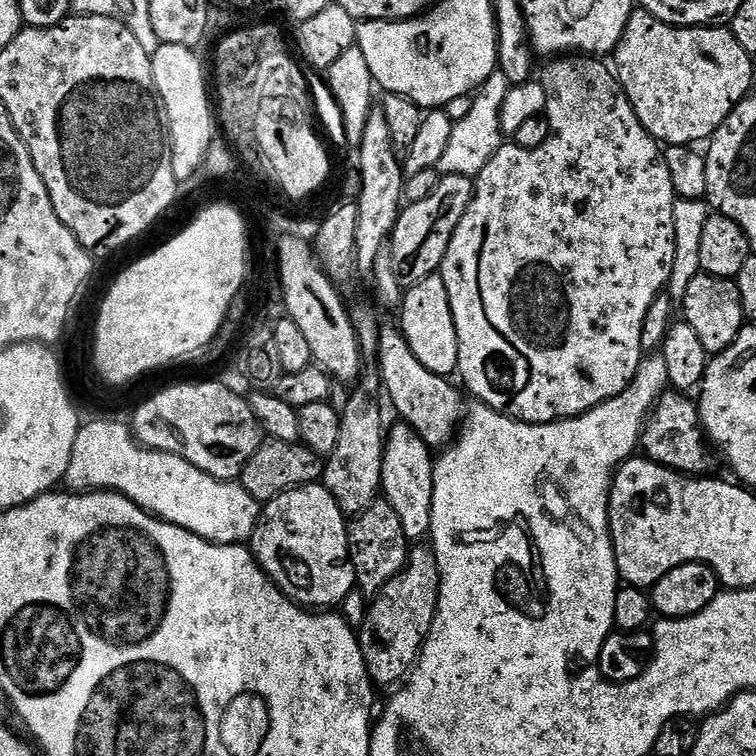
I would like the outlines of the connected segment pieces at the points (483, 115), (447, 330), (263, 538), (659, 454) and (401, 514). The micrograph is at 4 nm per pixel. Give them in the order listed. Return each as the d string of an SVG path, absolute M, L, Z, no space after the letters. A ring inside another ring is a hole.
M497 70L476 89L470 114L466 115L466 118L462 118L461 121L453 123L450 142L447 143L446 150L442 152L442 158L438 165L439 171L443 175L462 174L475 178L480 175L481 170L486 166L486 162L490 162L490 158L494 158L494 154L502 146L500 111L509 87L506 74Z
M437 274L422 278L403 293L398 309L398 327L403 332L414 358L434 374L451 377L458 369L458 330L450 310L450 294L446 294L444 277Z
M323 483L292 488L263 505L250 541L252 555L293 604L309 610L332 610L356 588L356 571L348 553L348 526L344 511Z
M665 391L653 404L640 430L639 447L647 459L664 468L673 468L675 472L697 478L711 473L708 471L712 468L713 449L705 437L704 427L700 425L700 409L694 403L693 397L683 392Z
M396 422L389 427L384 441L384 457L382 458L382 478L380 487L383 499L394 506L394 514L402 522L402 530L410 542L420 542L432 530L432 499L434 498L434 463L433 453L419 432L408 424Z

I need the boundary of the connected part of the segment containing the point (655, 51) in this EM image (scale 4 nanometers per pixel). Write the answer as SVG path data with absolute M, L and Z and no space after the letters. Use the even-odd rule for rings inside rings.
M633 10L626 22L626 30L618 42L614 53L616 79L624 87L626 98L638 114L638 122L661 145L699 145L711 140L712 135L726 122L726 118L753 91L752 72L754 66L738 46L731 30L724 26L701 26L681 28L675 24L662 22L654 14L643 10Z

